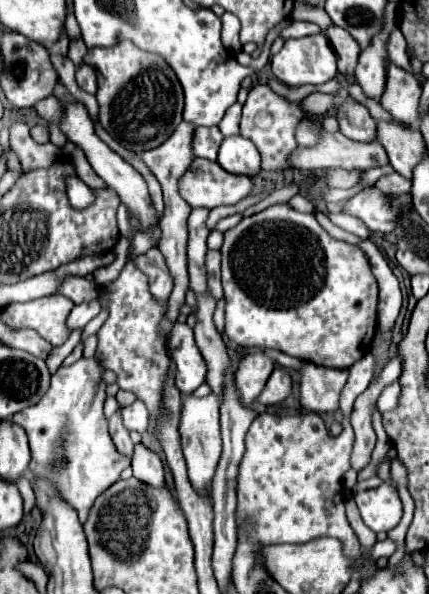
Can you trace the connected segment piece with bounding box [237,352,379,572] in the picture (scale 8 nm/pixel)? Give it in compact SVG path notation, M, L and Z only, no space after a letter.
M367 352L365 358L349 370L349 380L341 398L343 430L339 436L327 434L323 420L317 414L261 414L253 420L237 476L237 522L251 520L251 534L255 534L259 542L303 544L319 536L333 536L343 542L345 554L357 560L353 572L359 570L361 546L345 518L341 478L351 468L351 450L355 440L350 423L353 402L369 386L377 362L377 356Z

